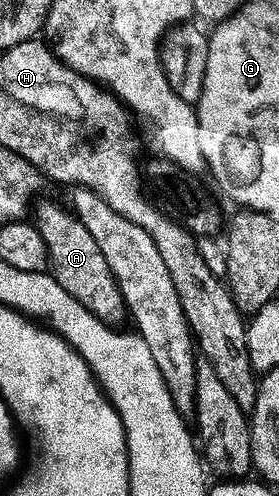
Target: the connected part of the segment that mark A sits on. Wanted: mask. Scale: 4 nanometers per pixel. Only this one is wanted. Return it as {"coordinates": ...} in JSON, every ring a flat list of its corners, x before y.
{"coordinates":[[43,203,37,207,33,211,33,226,45,241,49,271,54,275,57,285,61,285,69,297,81,301,81,305,85,305,85,309,89,309,89,313,93,313,101,322,108,325,122,324,119,322,123,318,126,320,129,315,126,303,113,271,92,234,70,210,67,212,55,203]]}

